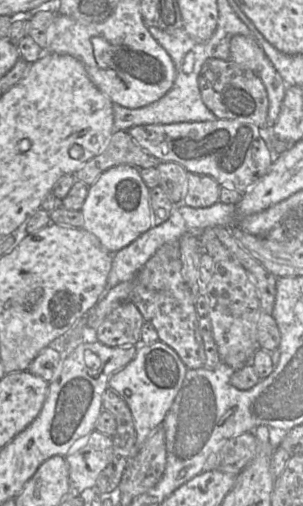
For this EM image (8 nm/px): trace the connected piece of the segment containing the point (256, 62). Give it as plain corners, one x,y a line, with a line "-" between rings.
235,35
230,44
232,62
240,68
258,73
268,60
263,49
250,35

